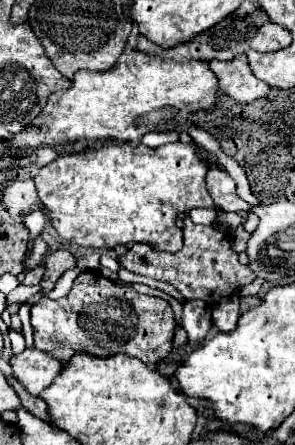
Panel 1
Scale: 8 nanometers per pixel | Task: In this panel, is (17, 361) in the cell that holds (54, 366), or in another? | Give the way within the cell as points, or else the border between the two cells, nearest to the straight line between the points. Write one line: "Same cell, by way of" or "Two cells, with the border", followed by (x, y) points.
Same cell, by way of (44, 376)

